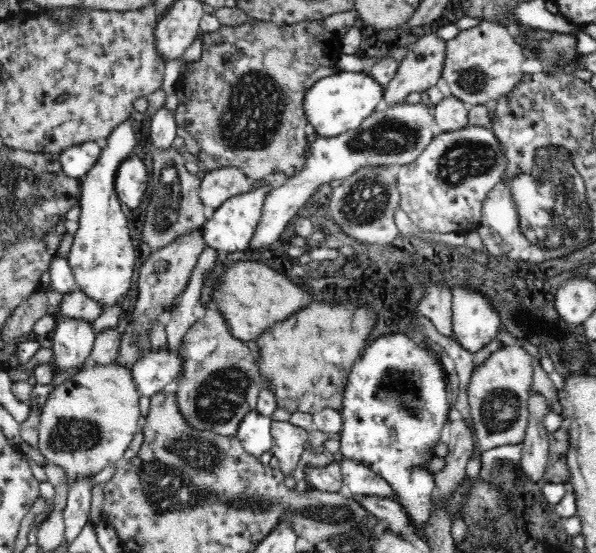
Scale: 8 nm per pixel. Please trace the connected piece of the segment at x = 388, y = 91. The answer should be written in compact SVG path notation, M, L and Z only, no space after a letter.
M437 32L424 34L411 42L399 64L397 73L384 87L384 101L394 104L404 101L410 92L422 92L436 85L447 51L447 41Z

